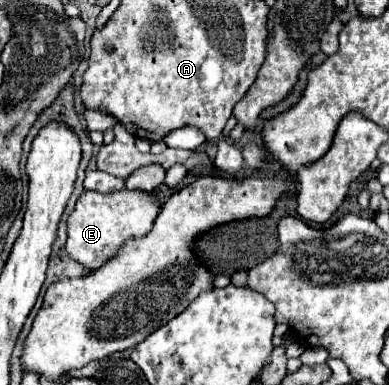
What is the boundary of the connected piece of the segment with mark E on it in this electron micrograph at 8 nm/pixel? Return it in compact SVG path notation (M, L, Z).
M120 189L114 193L84 191L76 201L76 209L68 217L68 241L66 251L72 259L82 263L88 271L96 271L106 259L110 259L128 237L146 235L152 229L162 203L146 191Z

